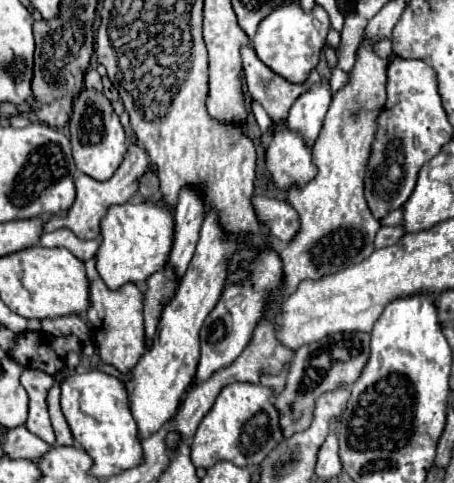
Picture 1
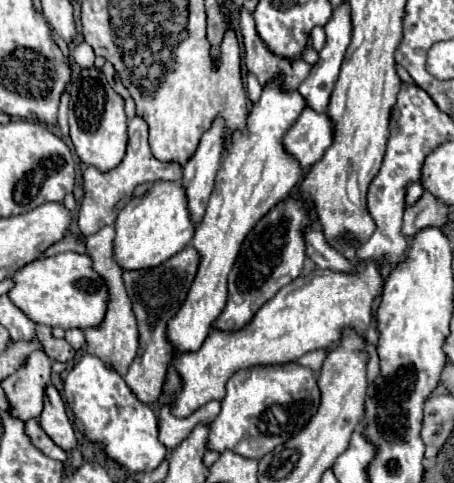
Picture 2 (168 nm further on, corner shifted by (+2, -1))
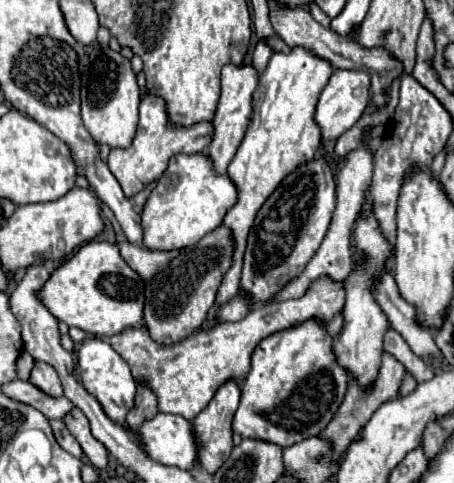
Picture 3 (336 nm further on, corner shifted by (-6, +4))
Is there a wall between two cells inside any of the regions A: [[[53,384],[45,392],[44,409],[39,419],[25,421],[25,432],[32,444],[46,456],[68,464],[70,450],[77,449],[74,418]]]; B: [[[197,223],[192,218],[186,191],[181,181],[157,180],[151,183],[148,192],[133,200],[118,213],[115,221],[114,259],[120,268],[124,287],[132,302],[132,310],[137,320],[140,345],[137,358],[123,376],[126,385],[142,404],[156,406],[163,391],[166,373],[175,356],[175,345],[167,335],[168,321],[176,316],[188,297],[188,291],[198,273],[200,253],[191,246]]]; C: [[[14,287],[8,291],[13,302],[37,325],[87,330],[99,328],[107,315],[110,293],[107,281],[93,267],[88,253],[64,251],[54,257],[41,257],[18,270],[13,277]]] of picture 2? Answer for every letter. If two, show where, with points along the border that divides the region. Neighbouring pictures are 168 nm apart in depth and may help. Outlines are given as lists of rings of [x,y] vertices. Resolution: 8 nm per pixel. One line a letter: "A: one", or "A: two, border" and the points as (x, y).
A: two, border (39, 419), (42, 429), (67, 453)
B: two, border (190, 245), (186, 245), (153, 267), (123, 269)
C: one

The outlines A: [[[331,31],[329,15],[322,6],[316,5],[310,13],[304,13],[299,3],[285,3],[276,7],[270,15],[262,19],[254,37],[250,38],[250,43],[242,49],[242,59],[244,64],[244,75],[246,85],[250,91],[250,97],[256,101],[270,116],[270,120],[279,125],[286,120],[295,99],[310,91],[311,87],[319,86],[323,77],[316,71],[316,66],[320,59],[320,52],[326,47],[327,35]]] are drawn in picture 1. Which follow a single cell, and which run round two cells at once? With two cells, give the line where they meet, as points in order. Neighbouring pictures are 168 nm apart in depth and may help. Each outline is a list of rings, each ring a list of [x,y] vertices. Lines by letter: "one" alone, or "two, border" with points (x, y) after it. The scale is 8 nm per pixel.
A: two, border (249, 43), (254, 53), (269, 68), (289, 82), (304, 82), (315, 70)

